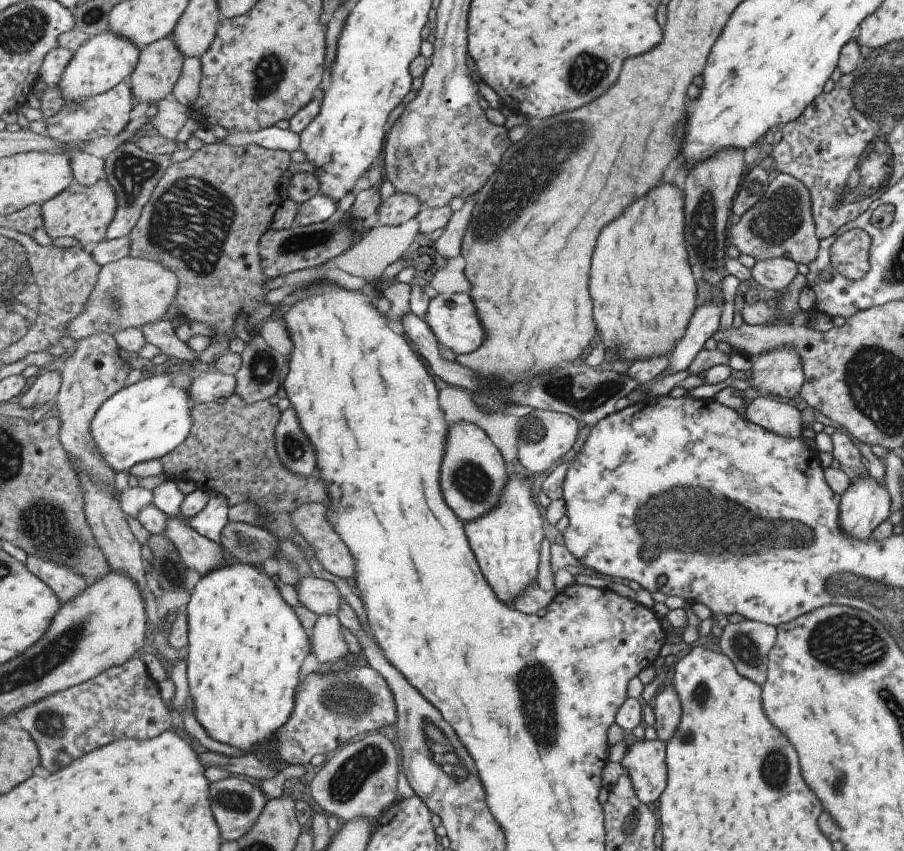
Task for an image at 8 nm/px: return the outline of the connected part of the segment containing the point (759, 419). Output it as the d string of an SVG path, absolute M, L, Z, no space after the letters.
M756 397L745 407L745 416L749 422L774 435L786 439L797 439L801 436L801 416L789 404L769 397Z

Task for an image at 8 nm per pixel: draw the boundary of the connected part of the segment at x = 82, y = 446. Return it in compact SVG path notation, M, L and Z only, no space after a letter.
M99 333L87 339L80 339L74 342L71 346L69 358L63 359L62 387L58 400L55 405L55 414L60 421L60 439L67 453L75 455L80 460L80 468L75 469L78 474L80 483L84 486L86 492L86 512L89 524L92 526L93 532L96 534L98 543L104 550L105 556L108 558L109 564L113 570L120 572L132 578L139 588L144 592L147 587L147 568L143 562L143 554L141 554L141 544L135 538L129 522L127 522L126 514L121 510L119 499L114 496L115 471L104 461L104 458L94 448L94 442L91 432L91 421L95 418L99 407L107 402L114 394L129 386L128 378L131 372L131 354L127 349L124 349L116 341L113 335Z

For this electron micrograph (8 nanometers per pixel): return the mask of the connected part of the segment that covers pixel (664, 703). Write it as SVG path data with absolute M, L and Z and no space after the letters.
M671 686L654 695L654 729L657 739L667 742L675 732L680 719L680 702Z

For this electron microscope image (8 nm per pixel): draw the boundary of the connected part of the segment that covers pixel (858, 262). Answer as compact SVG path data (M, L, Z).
M861 229L840 234L829 247L831 266L848 279L858 279L868 268L869 235Z

